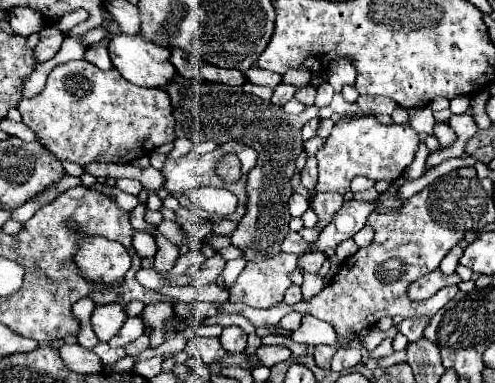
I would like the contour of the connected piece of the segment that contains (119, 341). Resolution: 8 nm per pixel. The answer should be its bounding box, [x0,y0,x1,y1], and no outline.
[110,318,144,348]

